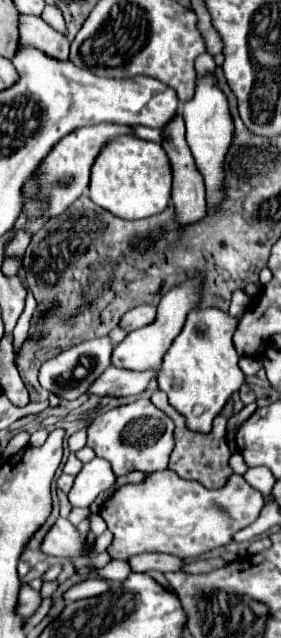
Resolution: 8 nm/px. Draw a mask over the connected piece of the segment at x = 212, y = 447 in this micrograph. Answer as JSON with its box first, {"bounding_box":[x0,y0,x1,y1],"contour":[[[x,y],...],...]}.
{"bounding_box":[150,393,234,489],"contour":[[[154,393],[152,399],[150,399],[158,409],[162,409],[172,421],[174,421],[174,451],[170,455],[170,465],[168,469],[172,469],[174,473],[178,473],[180,477],[184,479],[194,479],[194,481],[200,481],[204,483],[204,487],[208,489],[220,489],[226,485],[228,477],[234,473],[228,465],[228,459],[230,459],[230,449],[228,449],[228,443],[226,443],[226,423],[230,419],[230,407],[224,411],[224,415],[220,415],[216,421],[214,421],[214,429],[212,433],[208,435],[202,435],[202,433],[194,433],[194,431],[188,431],[186,423],[184,423],[184,417],[168,403],[168,397],[166,393]]]}

